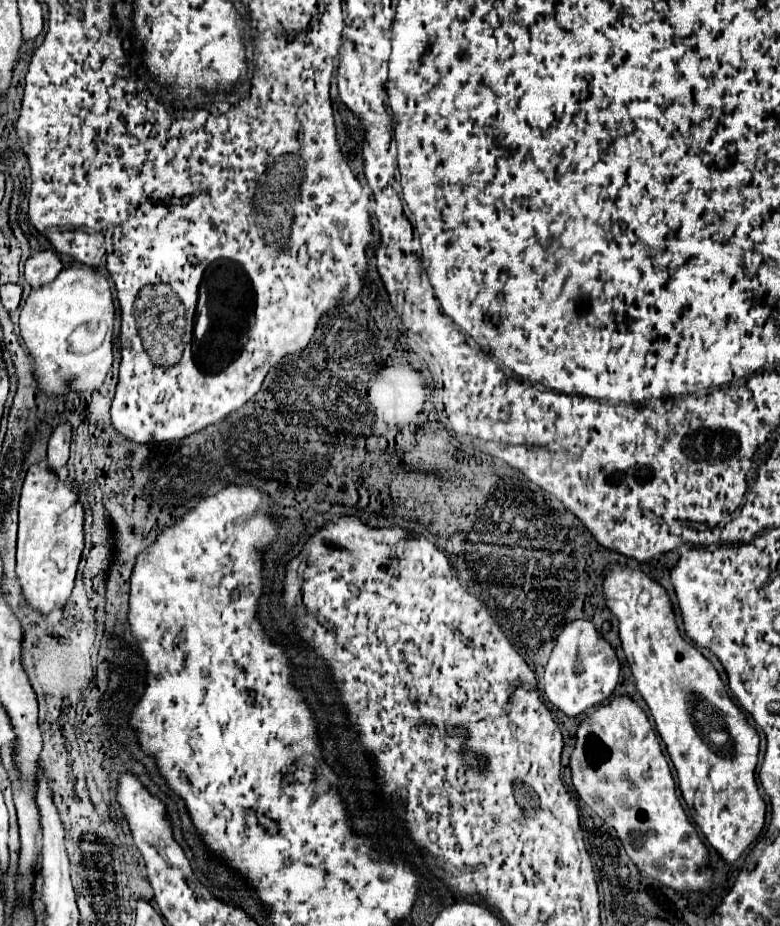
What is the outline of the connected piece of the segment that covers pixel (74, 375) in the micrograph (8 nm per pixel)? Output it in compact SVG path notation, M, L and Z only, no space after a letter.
M85 265L65 267L55 281L29 293L19 315L19 327L35 361L35 377L43 393L67 395L73 391L71 383L79 383L79 391L93 391L103 385L113 363L113 319L115 307L109 281Z

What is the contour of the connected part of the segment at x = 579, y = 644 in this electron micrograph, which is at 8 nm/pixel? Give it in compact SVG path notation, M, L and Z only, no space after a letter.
M585 619L571 621L565 625L565 629L557 637L557 643L555 643L553 653L549 657L549 663L545 667L544 687L540 691L540 697L542 699L543 693L545 700L547 699L548 702L555 705L557 709L561 709L565 715L577 717L577 715L585 713L587 709L603 703L615 691L617 681L619 681L619 669L621 667L619 667L619 661L617 661L613 647L599 635L597 629L593 627L593 623L585 621Z

